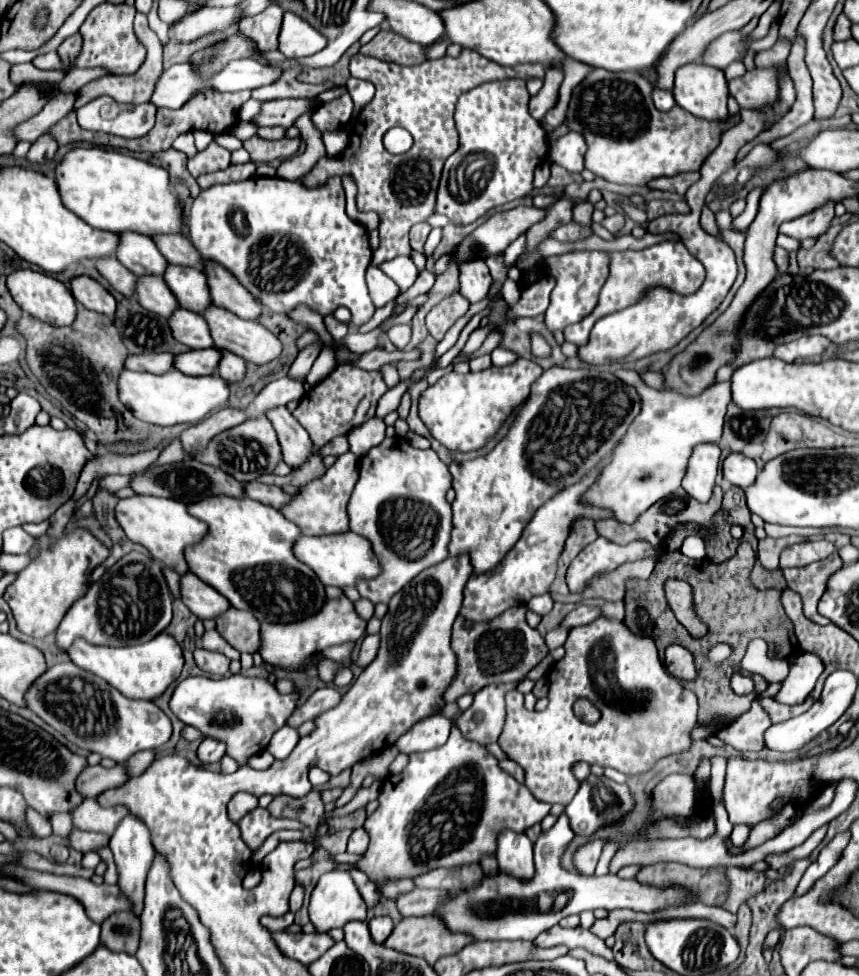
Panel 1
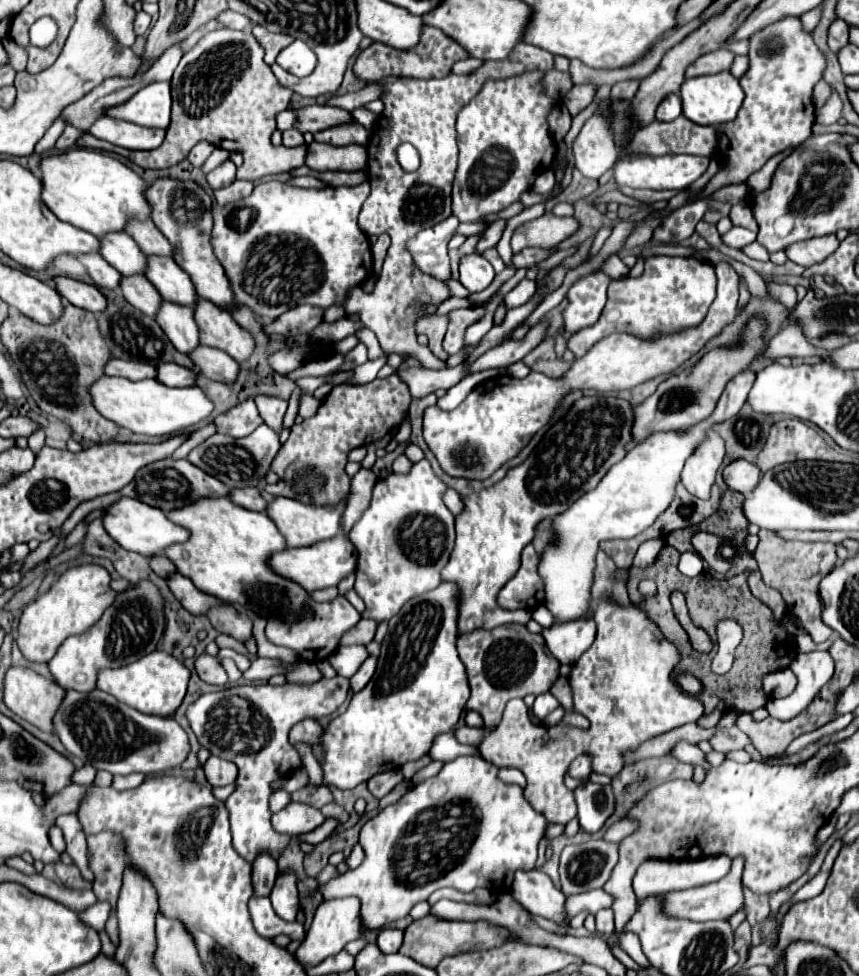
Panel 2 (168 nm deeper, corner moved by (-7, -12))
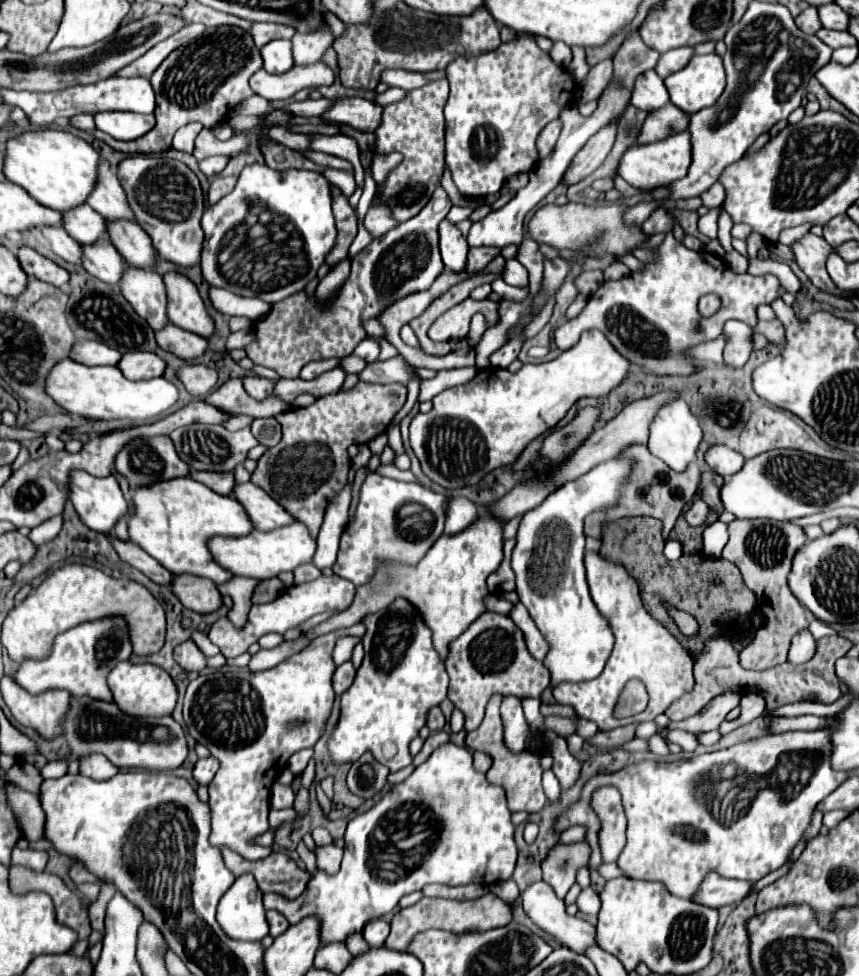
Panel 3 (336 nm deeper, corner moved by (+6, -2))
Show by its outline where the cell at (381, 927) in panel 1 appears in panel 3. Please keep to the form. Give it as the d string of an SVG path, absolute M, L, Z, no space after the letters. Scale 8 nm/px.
M374 919L374 921L366 923L362 929L362 935L370 947L382 947L388 933L390 933L390 925L384 919Z

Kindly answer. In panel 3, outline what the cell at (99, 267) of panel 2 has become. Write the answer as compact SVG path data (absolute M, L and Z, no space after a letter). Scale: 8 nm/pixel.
M42 227L42 235L50 239L52 251L72 265L82 265L82 245L74 241L64 227Z

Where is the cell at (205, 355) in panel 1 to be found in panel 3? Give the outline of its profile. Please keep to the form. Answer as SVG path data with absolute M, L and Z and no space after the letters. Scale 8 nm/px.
M126 353L118 363L128 379L154 379L162 377L166 363L156 353Z

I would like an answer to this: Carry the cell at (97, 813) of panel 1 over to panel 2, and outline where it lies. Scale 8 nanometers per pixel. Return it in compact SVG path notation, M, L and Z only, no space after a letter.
M97 833L97 835L87 837L87 843L89 843L89 853L91 853L89 869L95 875L93 892L99 901L109 901L114 910L123 885L123 871L125 871L123 841L115 837L113 833Z

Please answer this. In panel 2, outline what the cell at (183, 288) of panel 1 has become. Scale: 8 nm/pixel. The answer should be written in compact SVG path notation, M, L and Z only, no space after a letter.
M147 255L145 277L155 285L155 289L161 297L165 297L165 301L189 307L195 305L195 287L189 275L171 257Z

